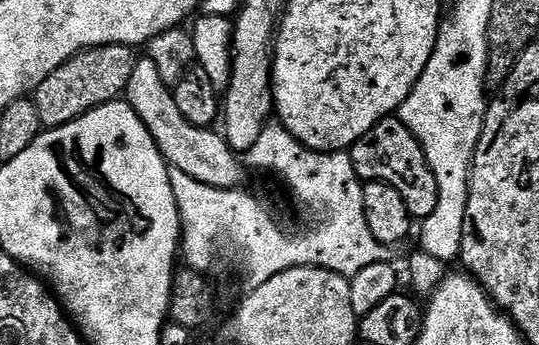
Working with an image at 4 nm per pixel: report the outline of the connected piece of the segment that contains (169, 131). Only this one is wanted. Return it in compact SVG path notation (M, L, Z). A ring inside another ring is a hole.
M139 57L134 73L130 76L130 82L127 83L124 98L150 130L151 137L154 138L159 152L163 154L167 163L172 168L180 169L190 177L197 178L203 185L214 186L215 189L232 189L243 185L245 169L242 166L242 169L238 167L237 153L219 131L194 126L188 122L183 117L173 94L171 85L162 81L162 74L159 73L158 66L152 58Z

